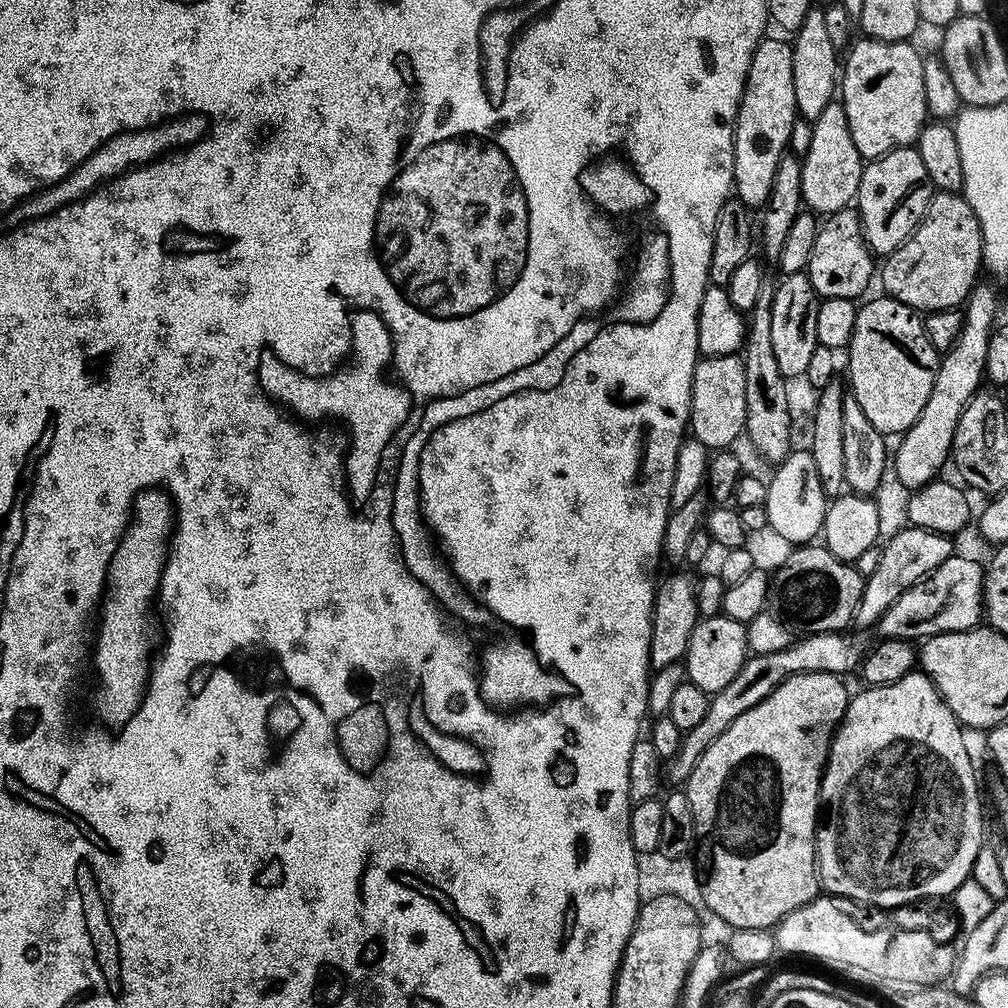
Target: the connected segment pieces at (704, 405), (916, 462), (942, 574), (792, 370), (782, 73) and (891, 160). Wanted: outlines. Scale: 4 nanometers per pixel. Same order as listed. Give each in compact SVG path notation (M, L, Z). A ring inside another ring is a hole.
M739 355L706 356L697 359L692 375L690 432L710 450L728 450L745 431L746 370Z
M977 282L972 287L968 299L964 301L962 311L964 313L962 332L958 334L954 346L939 357L930 398L926 398L922 414L910 425L907 432L899 437L900 445L894 448L896 476L908 487L908 490L915 490L937 479L939 472L936 471L944 463L946 465L949 463L958 418L962 418L962 410L981 387L980 380L985 379L986 346L997 323L995 286Z
M954 554L942 562L914 586L910 586L882 614L878 625L879 635L889 640L911 640L916 636L927 638L940 632L964 632L981 623L984 610L984 574L985 569L976 560L968 556Z
M807 271L784 276L775 287L776 293L770 314L775 361L778 362L778 368L785 378L792 378L792 376L800 378L803 377L806 366L810 363L810 358L816 349L815 323L818 321L821 301L817 297Z
M765 38L754 50L754 58L750 58L750 70L740 99L740 109L736 115L736 129L732 135L734 138L732 183L735 199L741 200L750 210L763 209L765 202L770 198L774 170L778 170L778 162L789 151L791 130L798 119L794 102L794 54L791 43L787 39L784 40Z
M915 146L895 148L885 154L869 159L862 170L862 178L858 182L854 207L860 214L860 225L864 231L864 241L877 257L887 258L891 252L898 250L902 242L912 237L912 232L923 220L928 204L934 195L930 182L930 174L926 174L926 166L922 162L922 154L918 154Z

